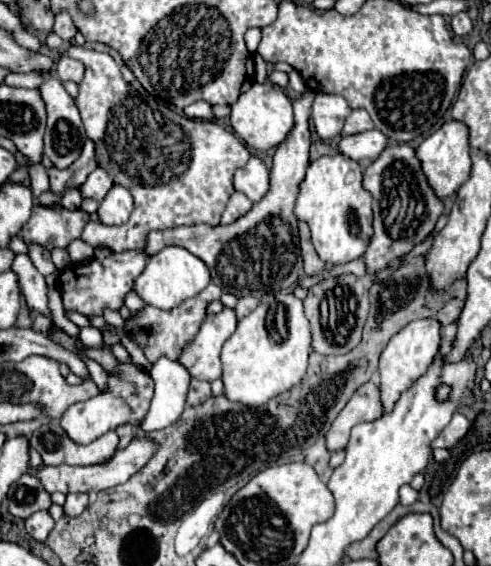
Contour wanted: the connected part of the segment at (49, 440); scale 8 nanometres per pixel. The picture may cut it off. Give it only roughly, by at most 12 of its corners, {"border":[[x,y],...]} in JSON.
{"border":[[57,420],[33,432],[29,444],[43,464],[91,466],[109,460],[117,434],[91,444],[65,436]]}

